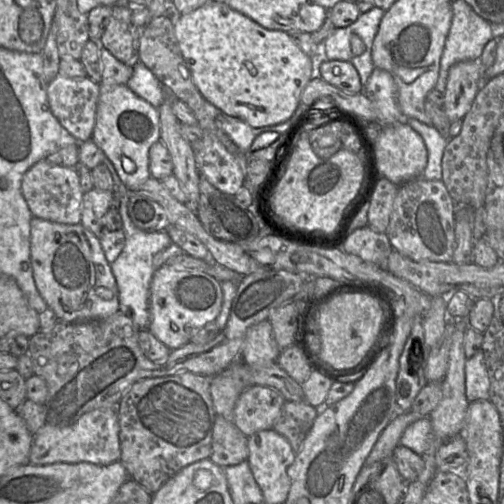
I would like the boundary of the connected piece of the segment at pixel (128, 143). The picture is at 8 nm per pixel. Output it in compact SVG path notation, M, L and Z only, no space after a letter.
M127 85L102 86L92 140L113 164L128 190L137 190L151 177L149 149L160 139L158 108L135 94Z

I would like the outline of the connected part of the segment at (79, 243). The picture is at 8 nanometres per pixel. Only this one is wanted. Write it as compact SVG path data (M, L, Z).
M37 217L30 221L30 259L36 288L58 321L80 322L106 318L119 311L118 288L99 239L81 223L61 224Z

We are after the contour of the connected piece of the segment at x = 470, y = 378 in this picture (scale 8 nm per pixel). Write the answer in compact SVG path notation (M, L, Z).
M482 350L466 359L465 384L466 398L469 402L490 398L490 380Z

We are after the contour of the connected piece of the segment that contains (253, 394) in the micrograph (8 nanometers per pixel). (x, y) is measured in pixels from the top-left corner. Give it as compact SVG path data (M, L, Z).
M252 385L239 395L233 411L232 422L247 437L261 430L273 429L285 402L286 400L280 392L273 388Z

